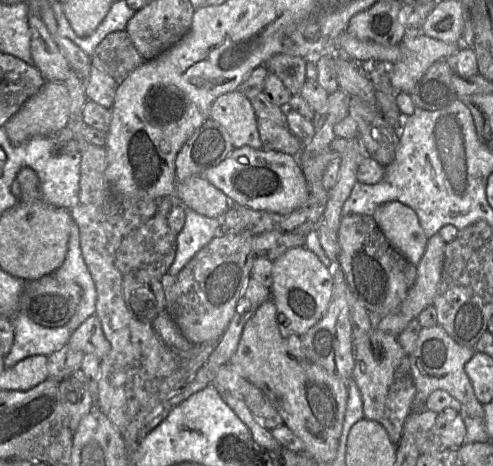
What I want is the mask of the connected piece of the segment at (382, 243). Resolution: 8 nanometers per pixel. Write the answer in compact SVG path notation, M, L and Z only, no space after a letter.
M342 216L337 239L337 263L344 273L350 292L369 313L387 315L394 311L415 283L416 266L410 264L389 244L371 216Z

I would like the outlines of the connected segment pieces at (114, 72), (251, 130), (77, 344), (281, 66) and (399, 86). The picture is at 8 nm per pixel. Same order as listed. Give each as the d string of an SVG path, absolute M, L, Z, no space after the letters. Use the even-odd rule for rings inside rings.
M125 30L111 32L90 56L92 66L118 83L124 81L144 60Z
M238 90L219 96L211 105L209 119L227 131L234 148L262 149L257 116L249 99Z
M97 316L87 318L71 335L67 345L84 354L94 354L99 360L110 351L110 344L105 338Z
M276 54L263 66L268 73L274 74L290 92L292 96L300 95L306 81L306 61L299 56Z
M422 33L403 37L400 43L402 57L390 67L392 87L396 92L409 93L432 64L446 60L462 46L461 42L447 43Z

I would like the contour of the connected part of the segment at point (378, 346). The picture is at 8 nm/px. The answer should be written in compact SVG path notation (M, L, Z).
M372 330L366 337L353 340L354 366L352 379L362 400L363 419L379 423L387 432L392 444L398 445L403 424L412 412L417 390L412 380L409 355L397 342L397 336L380 330Z

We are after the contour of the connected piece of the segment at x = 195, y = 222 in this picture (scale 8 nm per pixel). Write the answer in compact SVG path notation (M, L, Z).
M185 209L184 226L176 236L176 254L167 274L177 275L189 261L214 237L220 225L220 218L208 218L193 210Z

